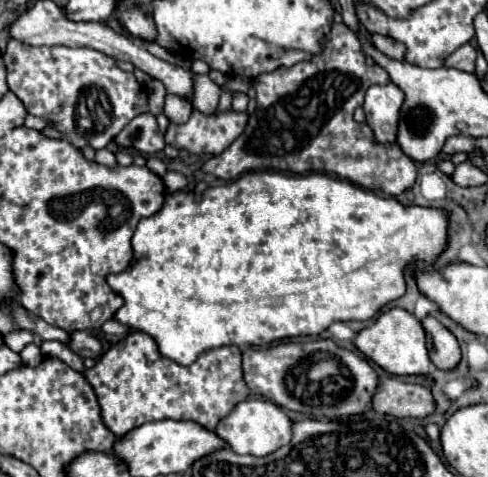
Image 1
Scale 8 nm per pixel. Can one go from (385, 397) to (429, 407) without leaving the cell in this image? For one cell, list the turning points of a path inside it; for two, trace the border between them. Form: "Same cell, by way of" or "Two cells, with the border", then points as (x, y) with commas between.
Same cell, by way of (393, 405)

